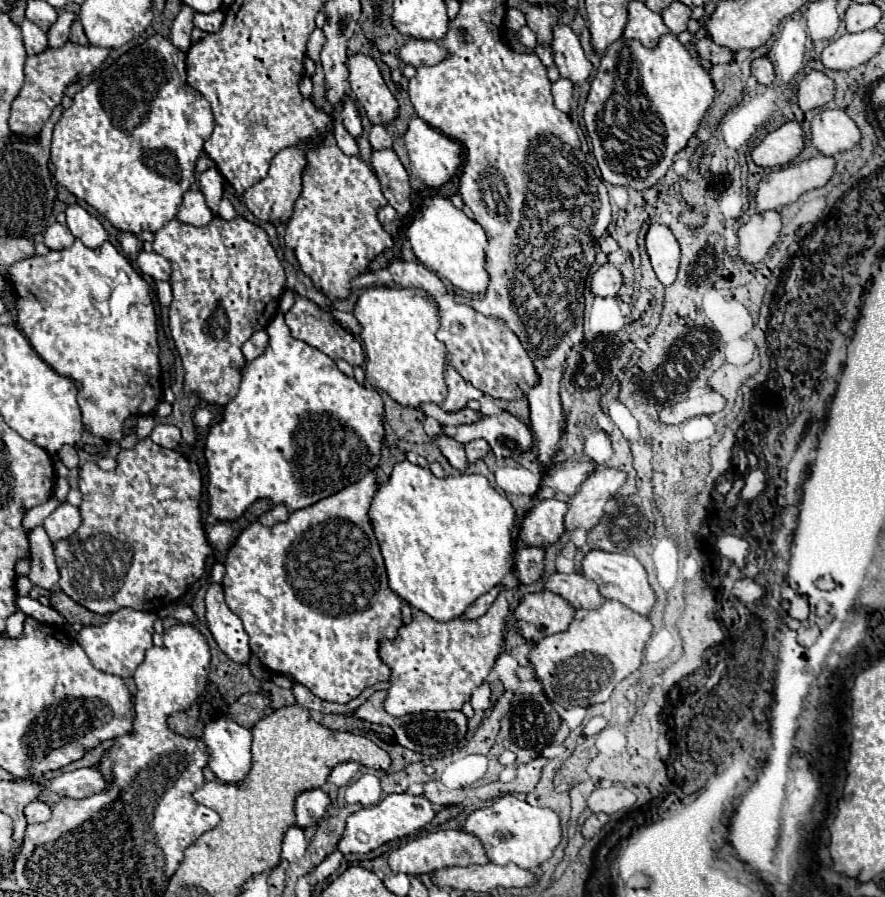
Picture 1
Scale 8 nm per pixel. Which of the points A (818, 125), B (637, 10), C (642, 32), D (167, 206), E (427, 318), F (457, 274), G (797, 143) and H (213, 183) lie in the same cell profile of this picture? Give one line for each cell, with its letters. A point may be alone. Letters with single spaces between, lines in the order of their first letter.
A
B C
D
E
F
G
H

